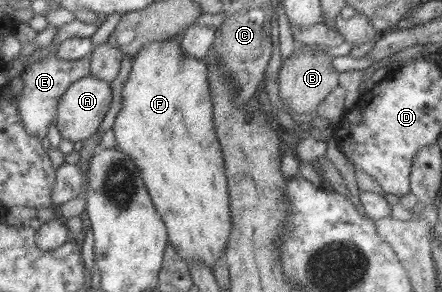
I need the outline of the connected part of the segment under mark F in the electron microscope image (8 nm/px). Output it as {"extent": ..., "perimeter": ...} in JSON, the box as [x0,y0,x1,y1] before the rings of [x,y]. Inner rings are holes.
{"extent":[112,38,232,272],"perimeter":[[[172,38],[141,47],[133,62],[129,78],[123,83],[121,109],[112,127],[116,147],[123,154],[129,154],[140,170],[154,207],[166,224],[168,242],[175,251],[187,264],[197,261],[215,272],[215,264],[224,258],[227,248],[232,214],[224,156],[215,132],[207,63],[183,54],[179,41]]]}

